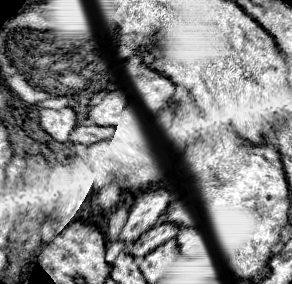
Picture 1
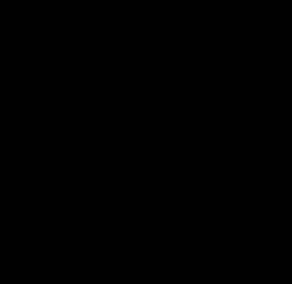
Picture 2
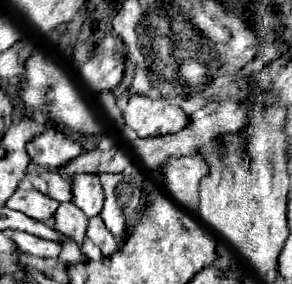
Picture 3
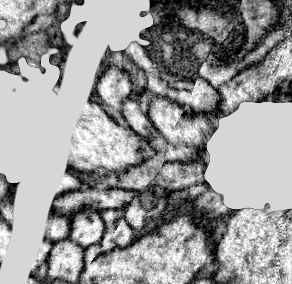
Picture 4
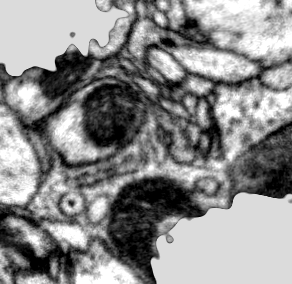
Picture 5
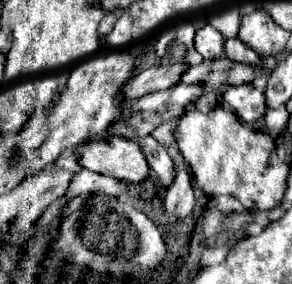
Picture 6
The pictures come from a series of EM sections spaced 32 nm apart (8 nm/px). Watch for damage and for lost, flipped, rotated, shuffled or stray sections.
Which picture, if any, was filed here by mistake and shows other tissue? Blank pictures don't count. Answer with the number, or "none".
5

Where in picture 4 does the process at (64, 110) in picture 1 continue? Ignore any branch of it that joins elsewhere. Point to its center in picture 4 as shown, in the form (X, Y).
(116, 87)

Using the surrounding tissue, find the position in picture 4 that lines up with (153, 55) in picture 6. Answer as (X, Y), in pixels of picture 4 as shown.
(170, 202)

